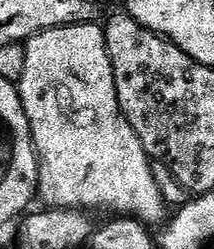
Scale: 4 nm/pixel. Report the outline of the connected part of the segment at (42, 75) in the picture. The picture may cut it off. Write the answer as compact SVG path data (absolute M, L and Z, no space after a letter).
M91 22L49 28L27 40L25 46L28 58L20 91L38 152L37 195L46 203L43 205L114 212L110 214L118 218L161 225L168 211L150 169L152 161L118 105L105 27Z

